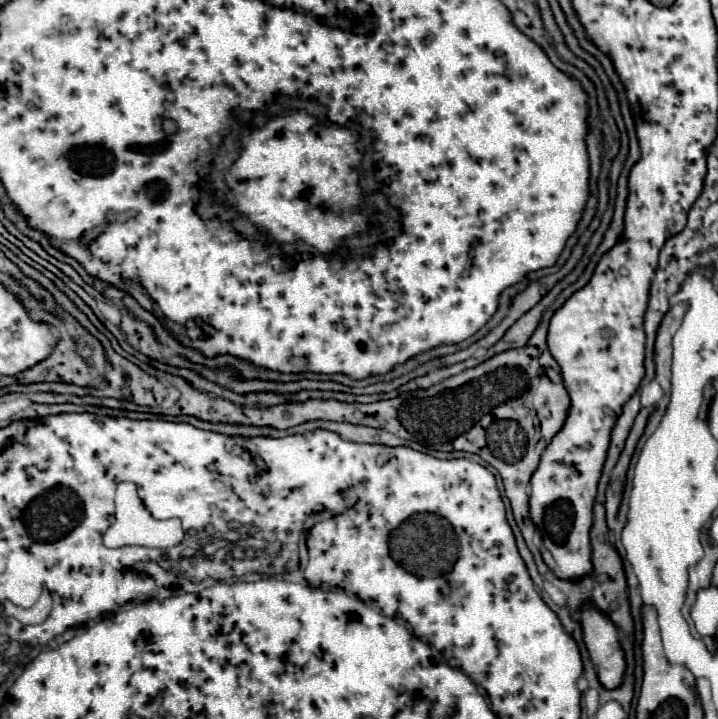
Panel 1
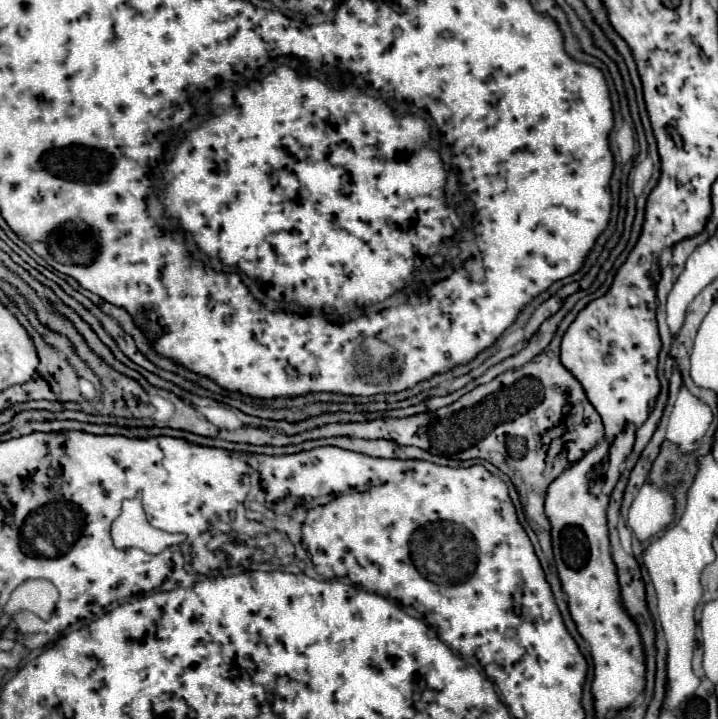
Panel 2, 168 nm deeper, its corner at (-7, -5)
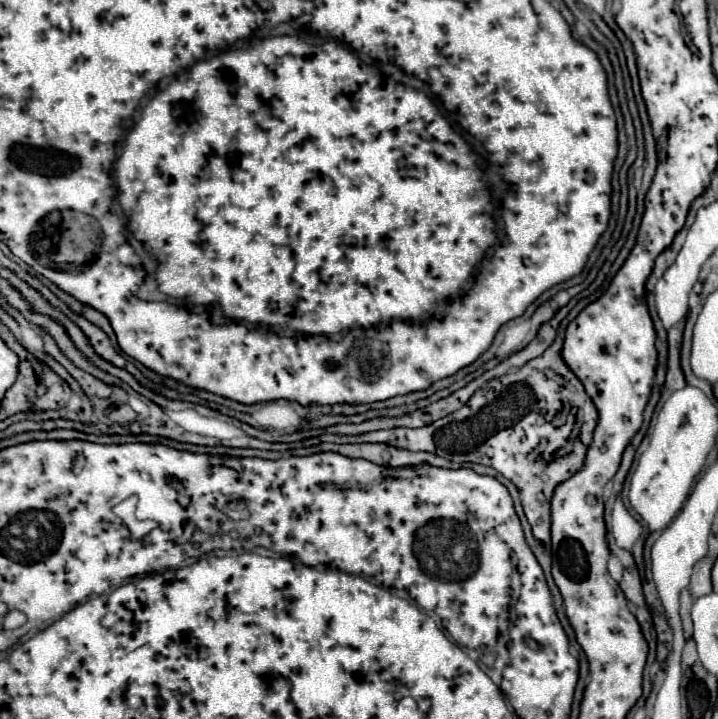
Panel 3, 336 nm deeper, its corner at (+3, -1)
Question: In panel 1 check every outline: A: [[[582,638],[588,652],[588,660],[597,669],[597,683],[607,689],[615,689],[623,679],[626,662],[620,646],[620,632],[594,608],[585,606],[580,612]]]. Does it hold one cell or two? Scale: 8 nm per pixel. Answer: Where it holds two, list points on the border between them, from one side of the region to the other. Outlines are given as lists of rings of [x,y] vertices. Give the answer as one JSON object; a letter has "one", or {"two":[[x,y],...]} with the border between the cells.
{"A":"one"}

